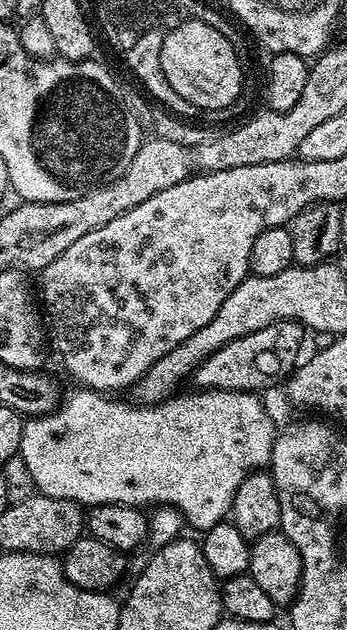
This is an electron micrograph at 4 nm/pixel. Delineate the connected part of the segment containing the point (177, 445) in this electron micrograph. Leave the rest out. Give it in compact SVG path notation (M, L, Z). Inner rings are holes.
M78 388L75 391L75 394L66 403L63 401L53 412L31 417L23 425L20 462L26 465L26 470L30 473L31 480L38 485L35 487L39 494L47 494L53 498L67 498L78 503L83 508L93 508L104 504L120 504L121 506L137 506L139 508L172 506L189 525L191 522L198 529L198 532L205 532L218 522L223 521L231 513L234 497L236 496L236 488L240 488L240 484L244 484L246 477L270 465L270 457L274 451L276 425L269 418L268 413L265 412L264 404L257 393L248 390L199 389L194 392L198 394L188 394L184 398L175 396L167 401L158 403L157 406L143 406L141 404L131 404L129 401L127 401L128 403L113 402L110 399L113 397L103 396L101 393L85 388Z

